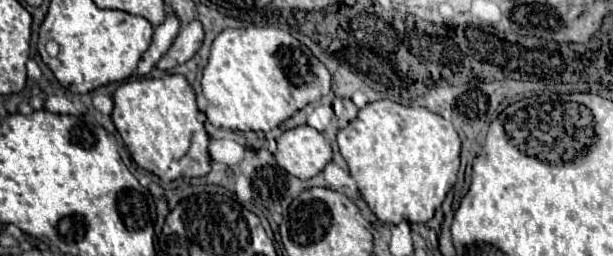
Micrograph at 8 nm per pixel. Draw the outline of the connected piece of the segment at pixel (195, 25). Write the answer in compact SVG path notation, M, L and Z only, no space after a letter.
M198 20L190 22L186 28L182 28L176 36L176 40L172 42L170 50L160 58L160 62L156 64L158 70L170 70L178 64L184 64L186 60L190 60L196 50L200 48L204 40L204 30L202 30L202 24Z

